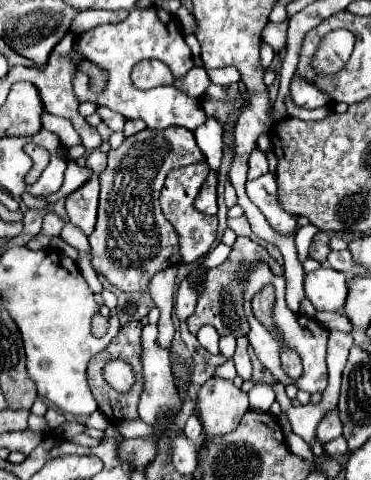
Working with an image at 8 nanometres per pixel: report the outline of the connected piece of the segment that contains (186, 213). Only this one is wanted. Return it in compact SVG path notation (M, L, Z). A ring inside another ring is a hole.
M200 161L196 165L188 165L184 169L174 169L172 173L168 173L166 183L160 191L160 205L162 205L162 213L164 217L174 225L178 237L180 237L180 257L182 263L194 263L200 257L204 257L210 249L212 243L216 241L216 227L218 227L218 217L216 215L202 215L194 209L194 199L208 175L210 167L206 161Z

